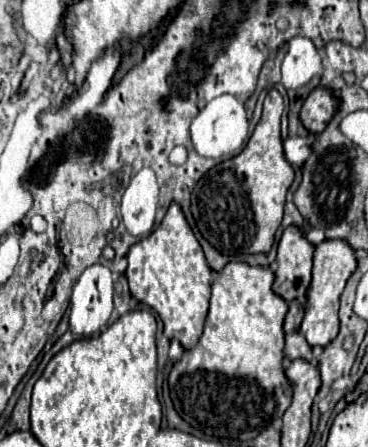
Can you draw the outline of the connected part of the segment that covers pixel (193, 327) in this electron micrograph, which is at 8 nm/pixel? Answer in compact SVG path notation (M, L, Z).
M171 202L163 222L149 236L143 236L129 248L127 260L129 266L125 270L125 276L129 280L131 294L161 316L165 324L163 332L167 338L179 340L183 348L193 348L201 338L209 312L211 268L177 202Z

